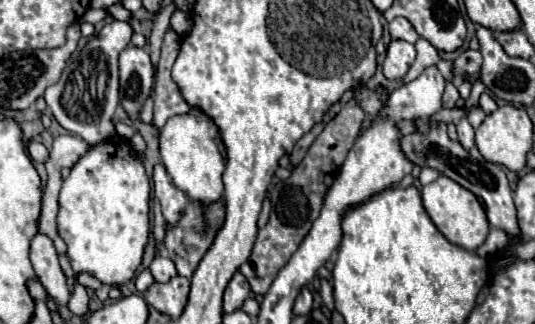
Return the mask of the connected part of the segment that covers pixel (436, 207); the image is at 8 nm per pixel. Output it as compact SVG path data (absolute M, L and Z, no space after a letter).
M440 176L438 180L434 180L432 184L422 188L422 202L424 202L428 216L436 224L436 228L452 244L458 244L470 252L474 252L478 246L484 244L488 230L490 230L490 224L488 224L488 218L486 218L482 204L478 202L478 198L470 190L462 188L458 182L450 180L448 176Z

